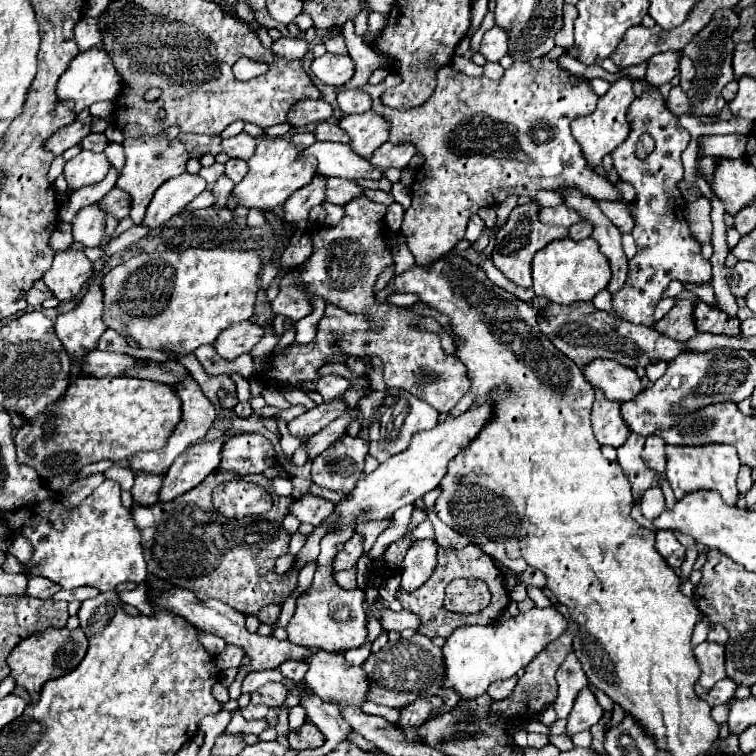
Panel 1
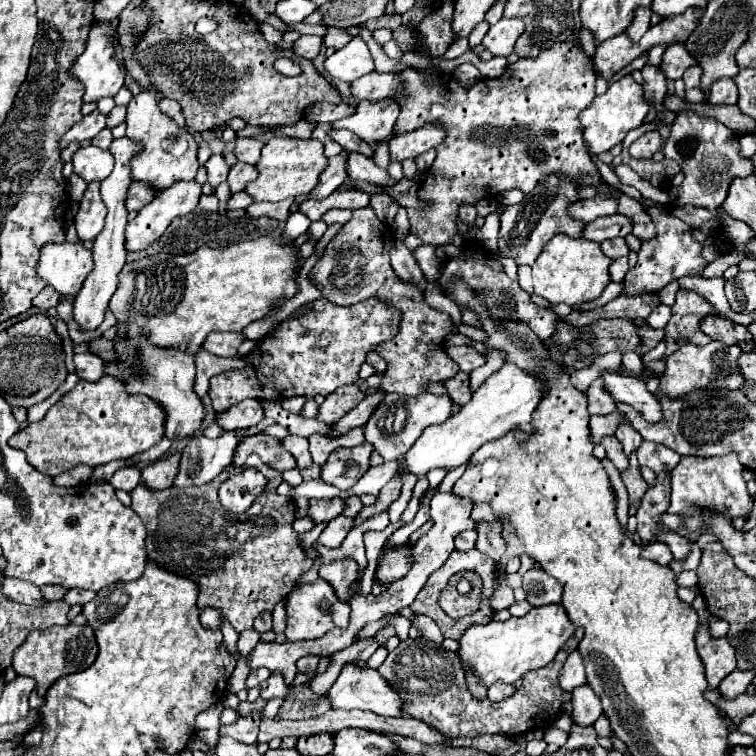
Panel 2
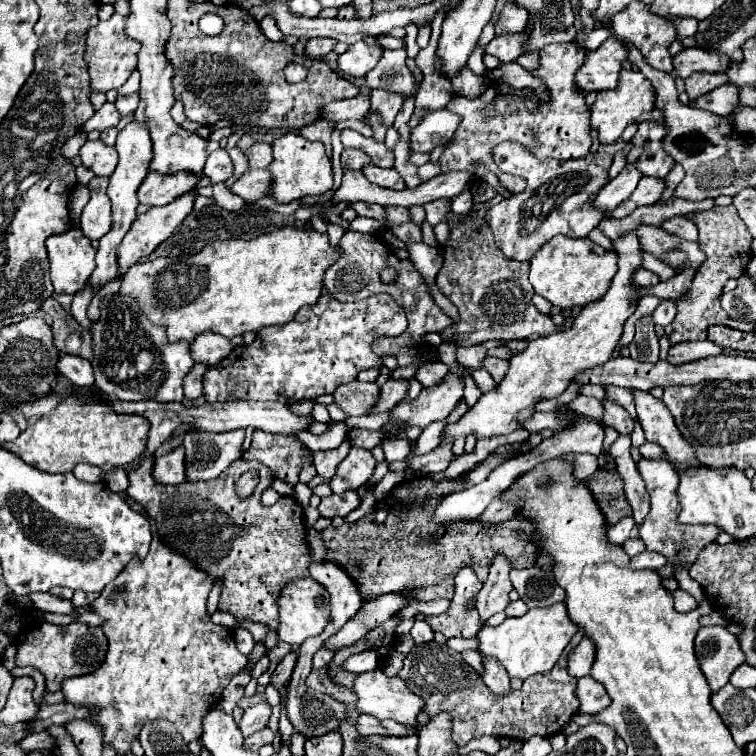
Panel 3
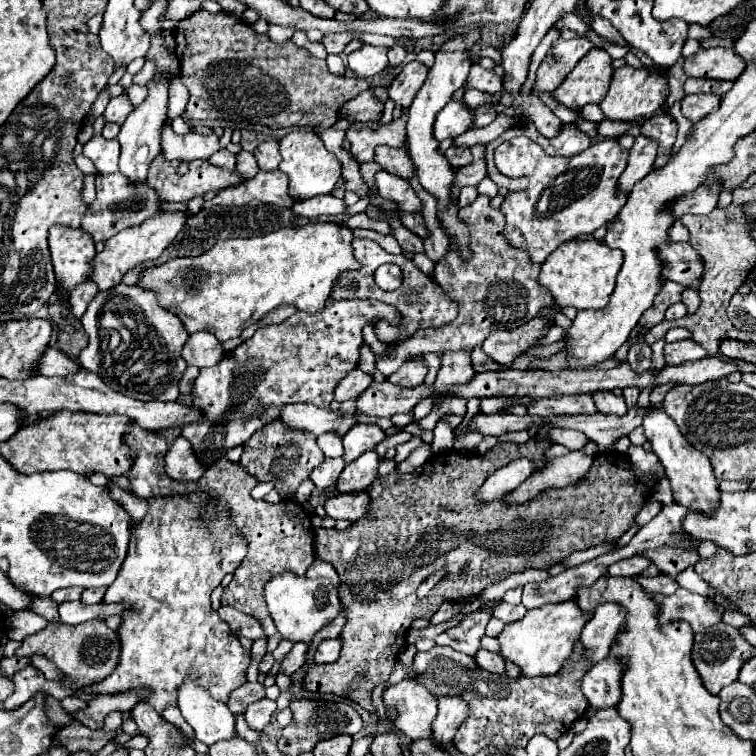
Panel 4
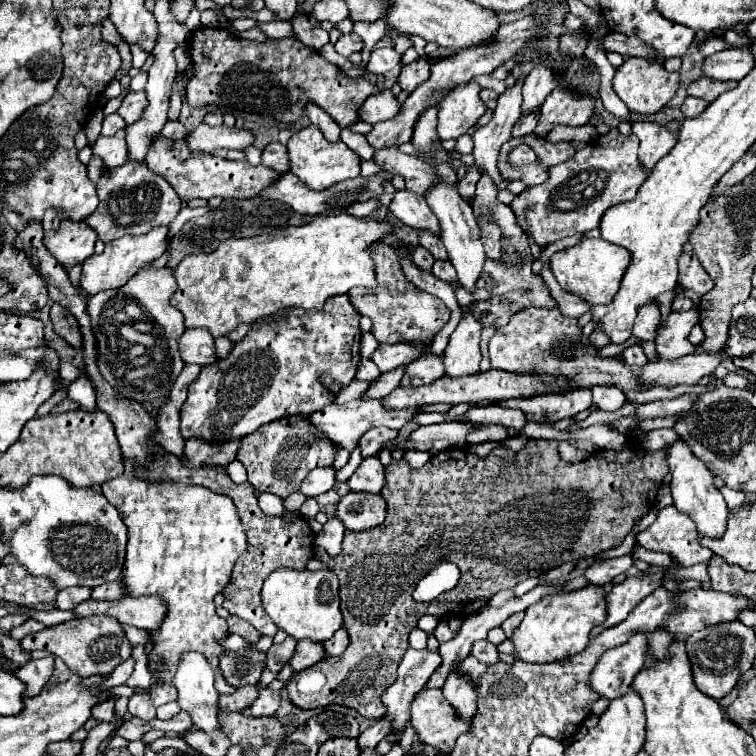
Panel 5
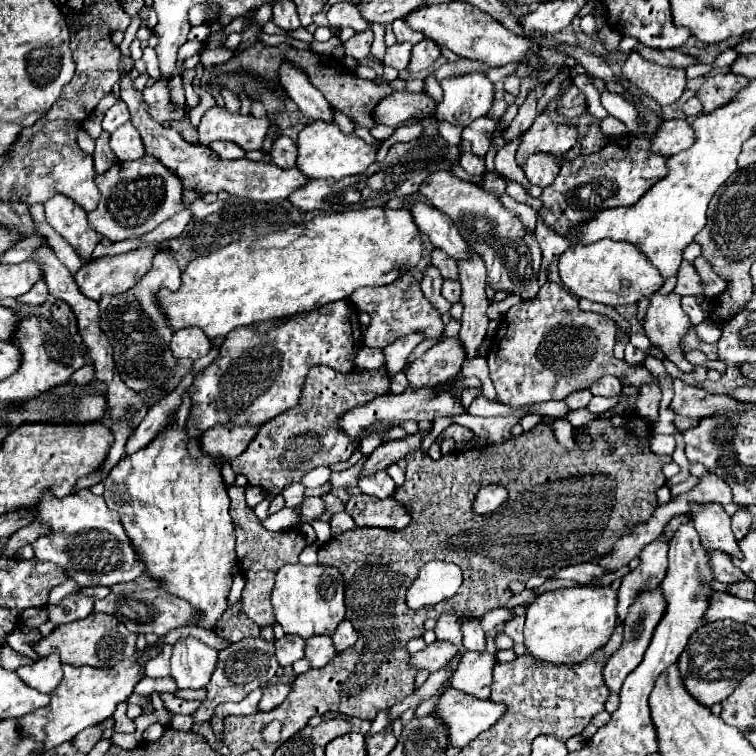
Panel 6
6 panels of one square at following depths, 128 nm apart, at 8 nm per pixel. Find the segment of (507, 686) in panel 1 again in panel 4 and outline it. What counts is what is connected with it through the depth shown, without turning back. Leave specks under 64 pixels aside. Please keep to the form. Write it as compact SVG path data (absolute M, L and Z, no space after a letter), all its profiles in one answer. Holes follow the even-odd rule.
M480 648L474 658L476 658L480 668L484 668L484 670L488 670L492 674L504 674L506 672L506 664L504 664L502 656L496 654L496 652L488 652L488 650Z

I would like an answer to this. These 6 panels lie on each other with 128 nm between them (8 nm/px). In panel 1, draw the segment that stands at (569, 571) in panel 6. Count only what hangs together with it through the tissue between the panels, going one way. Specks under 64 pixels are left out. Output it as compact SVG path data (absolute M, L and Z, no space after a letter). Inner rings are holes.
M658 530L658 534L656 534L656 550L664 556L664 560L672 568L680 568L680 564L684 562L686 548L676 540L672 530Z

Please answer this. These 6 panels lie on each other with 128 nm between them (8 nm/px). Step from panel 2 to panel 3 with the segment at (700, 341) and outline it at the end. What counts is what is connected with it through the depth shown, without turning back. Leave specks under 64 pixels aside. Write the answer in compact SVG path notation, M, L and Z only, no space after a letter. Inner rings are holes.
M714 206L708 212L700 212L694 218L694 224L700 230L700 240L698 246L702 248L702 252L706 254L704 264L700 266L698 274L692 280L690 290L674 300L678 314L672 322L674 332L668 336L670 344L680 344L680 342L688 342L688 340L706 340L706 328L710 324L724 324L736 330L746 330L752 332L754 326L748 322L740 322L740 320L732 320L722 306L718 306L720 294L724 284L730 278L738 278L740 274L746 272L746 266L750 262L750 242L752 236L748 236L748 228L744 228L744 222L738 218L738 212L734 210L734 206Z

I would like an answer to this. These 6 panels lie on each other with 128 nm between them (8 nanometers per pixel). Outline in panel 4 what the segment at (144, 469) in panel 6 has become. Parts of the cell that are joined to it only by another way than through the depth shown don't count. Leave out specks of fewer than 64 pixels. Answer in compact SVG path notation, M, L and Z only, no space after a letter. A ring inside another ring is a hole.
M110 486L110 494L112 494L112 498L118 500L118 502L126 508L126 512L136 520L136 526L134 526L134 534L132 534L132 540L130 540L128 556L126 556L126 560L124 560L124 564L122 564L122 568L120 568L120 576L118 576L118 578L114 580L114 584L106 590L102 602L104 602L104 604L110 604L110 602L128 604L128 606L132 606L132 610L124 610L124 612L122 612L122 624L120 624L120 628L118 628L120 648L122 648L122 650L120 650L120 664L116 666L116 670L114 670L108 678L104 678L104 680L98 682L98 684L84 686L82 692L86 692L86 694L122 694L122 692L130 692L130 690L134 690L134 688L144 688L144 690L148 690L150 694L148 694L146 700L142 700L142 702L146 702L146 704L150 704L152 708L158 708L158 712L162 712L162 710L166 710L168 706L176 706L176 692L178 692L180 684L184 684L184 676L188 676L188 674L200 674L200 676L198 676L200 686L202 686L204 690L208 690L215 699L227 703L230 692L246 682L246 668L250 666L250 652L244 650L244 648L240 646L238 638L232 634L232 630L228 628L228 624L224 624L224 620L220 620L218 612L212 610L212 604L210 604L210 594L212 594L212 590L222 582L222 578L224 578L226 574L234 572L234 568L236 568L236 566L240 564L240 560L246 556L246 544L244 544L246 540L240 536L240 532L234 528L234 524L232 524L230 520L226 520L226 518L228 518L228 508L226 508L226 504L220 502L220 504L216 506L216 510L218 510L218 522L202 524L202 522L198 522L198 510L200 510L200 506L204 506L206 496L200 494L200 492L198 492L198 494L190 494L190 496L186 496L186 498L182 498L182 496L168 496L168 498L158 496L158 498L148 498L148 500L144 500L144 498L134 496L132 492L120 490L118 486Z

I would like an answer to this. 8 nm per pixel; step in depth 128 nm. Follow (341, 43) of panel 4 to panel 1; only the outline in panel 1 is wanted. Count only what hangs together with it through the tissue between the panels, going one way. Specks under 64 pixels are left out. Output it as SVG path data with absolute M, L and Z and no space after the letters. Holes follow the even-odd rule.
M292 36L290 38L278 38L270 46L270 52L274 56L286 58L286 60L300 60L308 50L310 50L308 42L304 42L302 38L292 38Z

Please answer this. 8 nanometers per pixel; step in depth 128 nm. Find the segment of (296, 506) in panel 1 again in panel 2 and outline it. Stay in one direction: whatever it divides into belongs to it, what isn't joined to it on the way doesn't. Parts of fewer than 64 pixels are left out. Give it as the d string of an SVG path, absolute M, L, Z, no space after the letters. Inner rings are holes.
M332 498L332 500L310 500L308 504L308 518L314 524L320 522L330 522L344 510L344 500L342 498Z

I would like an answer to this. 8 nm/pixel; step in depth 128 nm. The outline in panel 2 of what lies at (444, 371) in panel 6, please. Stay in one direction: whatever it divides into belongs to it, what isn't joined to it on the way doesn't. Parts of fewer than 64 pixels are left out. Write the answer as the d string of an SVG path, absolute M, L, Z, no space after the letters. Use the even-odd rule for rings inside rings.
M380 392L374 394L374 396L366 396L356 408L352 408L336 424L332 424L332 430L330 430L328 438L338 438L338 436L346 434L348 430L352 430L356 426L364 426L370 418L370 412L374 412L374 408L380 404L382 398L384 398L384 394L380 394Z

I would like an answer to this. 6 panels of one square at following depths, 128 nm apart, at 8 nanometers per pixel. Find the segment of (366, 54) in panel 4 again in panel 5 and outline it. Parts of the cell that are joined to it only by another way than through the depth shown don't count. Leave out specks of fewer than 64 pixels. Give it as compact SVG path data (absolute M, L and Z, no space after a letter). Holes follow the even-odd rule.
M392 46L376 48L370 54L370 60L366 64L366 70L372 72L372 74L386 74L386 72L390 72L400 62L400 58L402 56Z

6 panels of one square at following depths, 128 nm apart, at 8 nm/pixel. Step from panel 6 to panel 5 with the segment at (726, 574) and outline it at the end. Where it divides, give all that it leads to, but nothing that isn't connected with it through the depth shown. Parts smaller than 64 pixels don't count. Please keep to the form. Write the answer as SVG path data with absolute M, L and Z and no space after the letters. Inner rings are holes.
M676 506L658 510L654 524L638 534L638 544L654 552L670 554L682 567L708 562L714 556L708 548L698 544L696 526L688 516L678 512Z

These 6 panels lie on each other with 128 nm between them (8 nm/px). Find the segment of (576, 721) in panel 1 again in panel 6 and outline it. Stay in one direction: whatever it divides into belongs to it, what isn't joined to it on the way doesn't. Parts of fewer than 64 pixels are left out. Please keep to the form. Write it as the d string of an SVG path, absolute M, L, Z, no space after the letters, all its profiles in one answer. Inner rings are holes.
M656 588L654 592L642 592L636 598L636 602L632 604L632 608L628 608L628 616L624 620L624 642L622 642L620 650L614 652L604 666L604 682L606 682L606 686L612 694L620 692L626 676L642 662L642 656L644 656L644 652L650 644L650 638L652 638L652 632L654 632L656 624L660 622L662 614L664 614L664 608L666 608L666 604L664 604L664 598L660 594L660 588Z

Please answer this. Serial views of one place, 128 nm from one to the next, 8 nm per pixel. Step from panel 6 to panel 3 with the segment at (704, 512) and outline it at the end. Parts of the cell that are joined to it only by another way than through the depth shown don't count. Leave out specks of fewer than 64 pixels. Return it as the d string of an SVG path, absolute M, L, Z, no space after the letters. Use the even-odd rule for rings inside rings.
M632 390L632 396L638 412L638 422L644 428L646 440L660 444L668 452L670 460L676 464L678 472L690 466L698 466L694 450L678 432L670 410L664 408L664 402L654 398L650 392Z

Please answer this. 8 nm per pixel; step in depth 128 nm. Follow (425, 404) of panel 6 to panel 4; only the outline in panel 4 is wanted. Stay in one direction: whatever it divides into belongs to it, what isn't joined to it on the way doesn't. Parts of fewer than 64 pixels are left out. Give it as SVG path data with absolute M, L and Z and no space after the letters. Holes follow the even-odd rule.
M286 404L280 408L280 416L276 420L286 428L312 432L314 436L320 436L324 432L336 432L344 436L358 422L356 416L342 418L338 412L330 412L328 408L318 408L312 404Z

